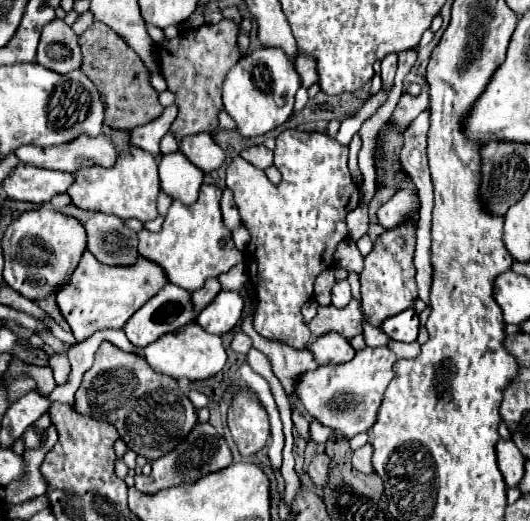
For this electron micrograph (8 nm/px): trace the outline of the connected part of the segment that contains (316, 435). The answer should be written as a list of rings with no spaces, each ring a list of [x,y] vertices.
[[[313,419],[310,423],[310,437],[315,443],[325,443],[329,438],[336,434],[330,428],[323,426],[320,422]]]

